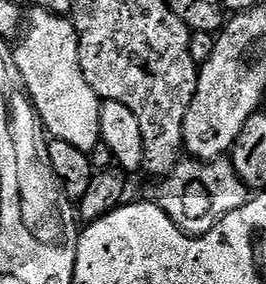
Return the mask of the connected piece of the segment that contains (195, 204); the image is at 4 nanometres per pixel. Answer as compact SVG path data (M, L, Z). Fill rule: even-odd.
M180 159L169 175L162 177L157 203L163 208L178 228L188 234L208 232L233 210L241 210L249 199L247 183L240 178L230 159L196 160Z

